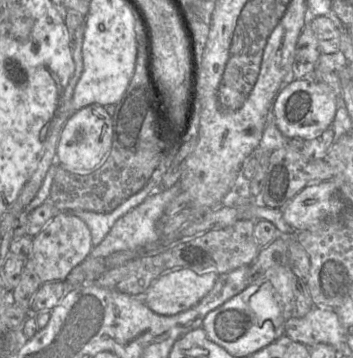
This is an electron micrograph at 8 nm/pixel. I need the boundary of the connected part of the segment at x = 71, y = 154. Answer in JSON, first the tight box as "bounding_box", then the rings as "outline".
{"bounding_box":[57,104,113,171],"outline":[[[90,104],[76,111],[65,123],[57,146],[57,163],[70,171],[93,171],[109,153],[113,139],[113,118],[105,107]]]}

